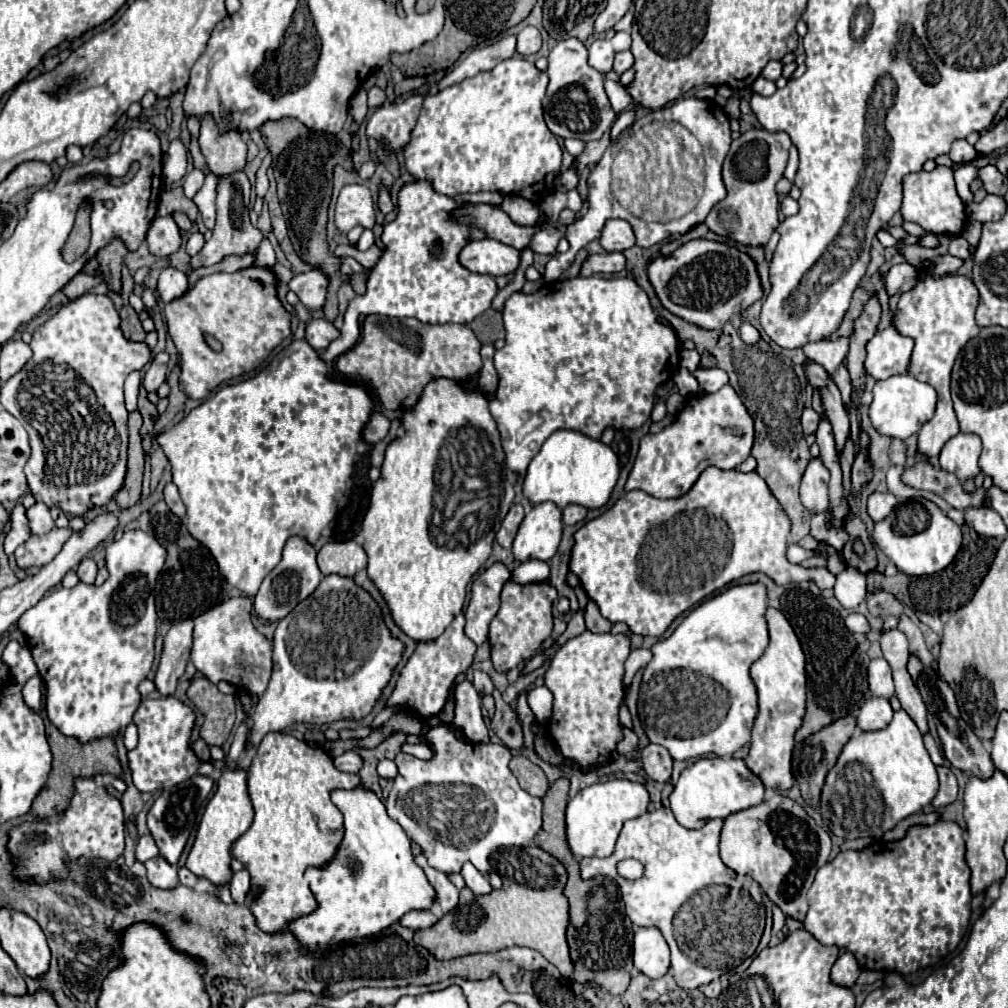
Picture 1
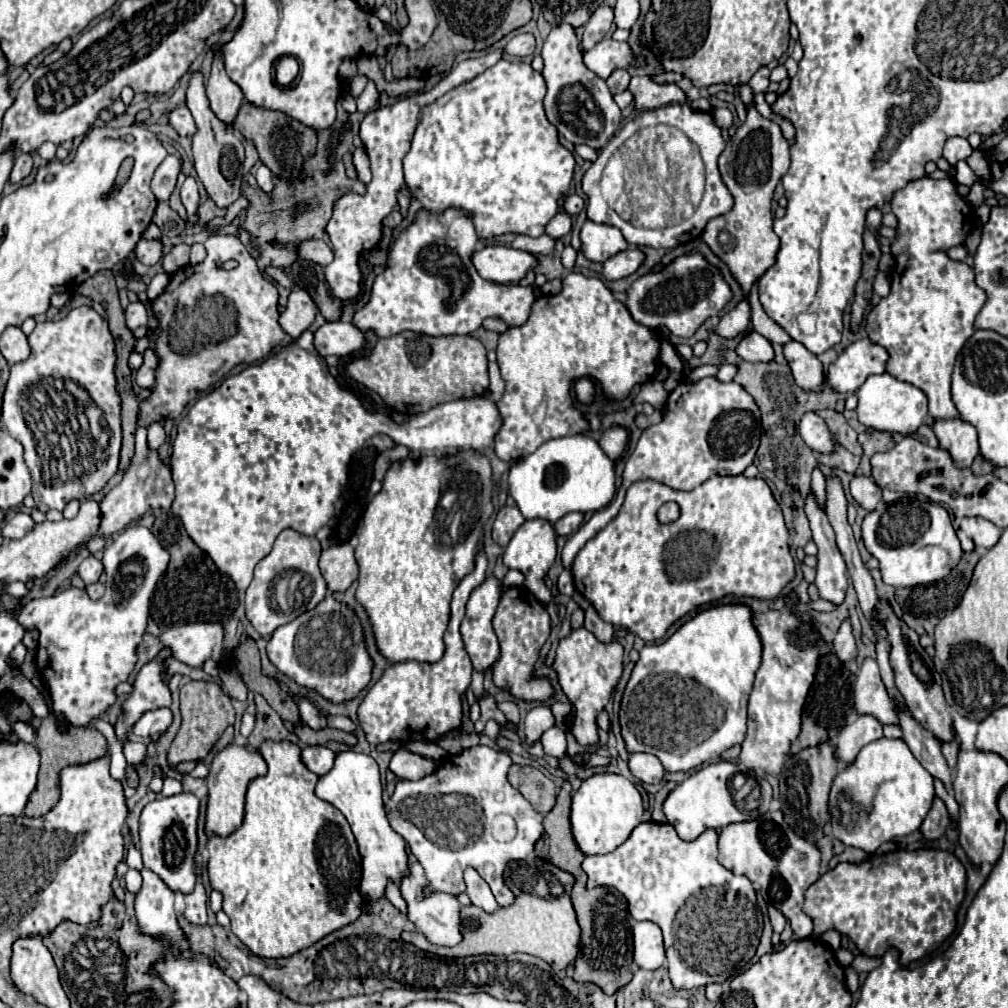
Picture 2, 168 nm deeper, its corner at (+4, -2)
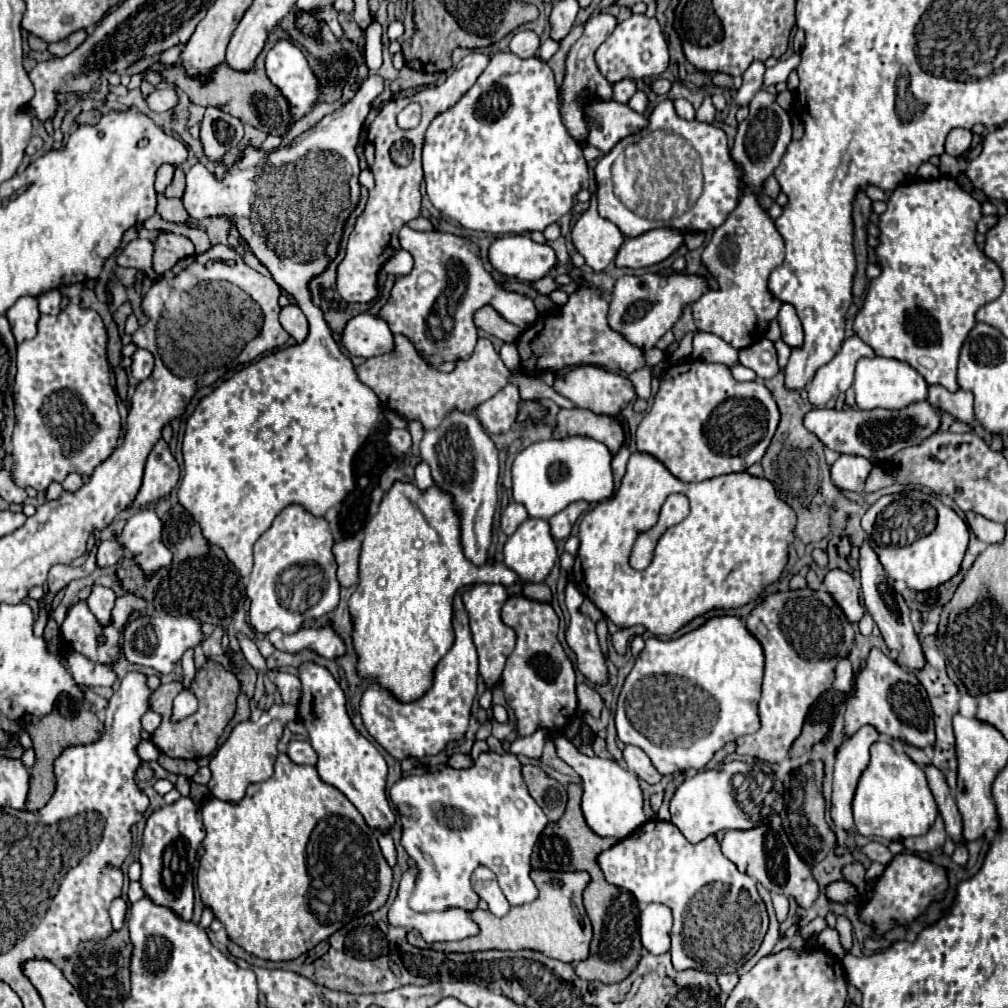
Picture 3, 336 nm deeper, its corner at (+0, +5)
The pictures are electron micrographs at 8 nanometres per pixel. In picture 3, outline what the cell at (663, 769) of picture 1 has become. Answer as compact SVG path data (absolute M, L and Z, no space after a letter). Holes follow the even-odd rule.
M625 745L623 749L623 761L629 771L633 771L639 779L647 781L649 785L655 785L661 781L661 773L651 765L649 757L635 745Z

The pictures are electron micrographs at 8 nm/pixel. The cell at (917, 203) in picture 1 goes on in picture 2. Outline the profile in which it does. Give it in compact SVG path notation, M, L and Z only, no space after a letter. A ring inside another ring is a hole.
M929 176L911 180L903 190L899 190L891 198L891 208L899 220L899 238L891 246L895 256L895 270L891 272L891 294L871 310L867 318L867 332L871 342L881 344L889 350L891 358L887 362L887 372L897 380L915 384L927 394L929 414L925 418L925 424L933 428L935 420L953 420L957 416L957 408L949 392L953 362L963 344L973 336L973 320L987 300L985 292L975 284L973 270L963 262L949 260L945 254L947 248L965 242L971 230L973 208L958 194L957 186L951 178L933 180Z

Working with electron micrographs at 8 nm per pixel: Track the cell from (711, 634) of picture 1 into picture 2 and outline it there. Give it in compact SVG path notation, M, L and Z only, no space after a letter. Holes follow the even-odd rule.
M745 604L711 606L687 620L661 644L647 644L633 668L621 702L621 732L631 752L655 754L667 772L691 770L719 758L727 748L741 744L747 730L747 700L755 670L761 664L761 638L753 626L751 608Z

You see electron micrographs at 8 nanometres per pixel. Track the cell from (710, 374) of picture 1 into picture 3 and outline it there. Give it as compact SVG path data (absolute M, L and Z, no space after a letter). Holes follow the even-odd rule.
M761 339L755 345L739 351L741 365L753 369L759 379L771 379L779 373L777 365L777 349L771 339Z

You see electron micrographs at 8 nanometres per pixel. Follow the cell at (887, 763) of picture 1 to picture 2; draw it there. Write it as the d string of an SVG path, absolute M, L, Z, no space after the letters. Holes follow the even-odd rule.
M879 738L859 750L859 756L837 772L829 792L833 836L845 846L873 854L881 844L915 832L935 798L933 776L915 760L901 738Z

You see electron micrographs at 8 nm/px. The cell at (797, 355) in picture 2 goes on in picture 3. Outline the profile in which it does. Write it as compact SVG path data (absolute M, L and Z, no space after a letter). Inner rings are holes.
M783 303L777 315L777 323L781 329L781 339L789 345L789 347L801 347L803 345L803 327L801 321L795 313L795 307L789 303Z

